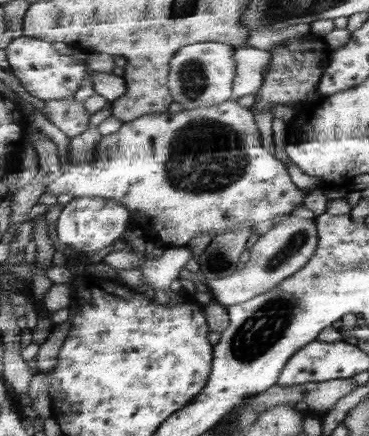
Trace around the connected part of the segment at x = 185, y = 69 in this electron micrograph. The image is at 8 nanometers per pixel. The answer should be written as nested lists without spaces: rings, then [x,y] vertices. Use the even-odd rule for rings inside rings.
[[[206,41],[206,43],[190,44],[175,53],[171,63],[169,87],[173,103],[178,103],[183,111],[198,109],[198,107],[212,107],[233,101],[233,85],[236,79],[236,49],[234,45],[220,43],[220,41]]]

